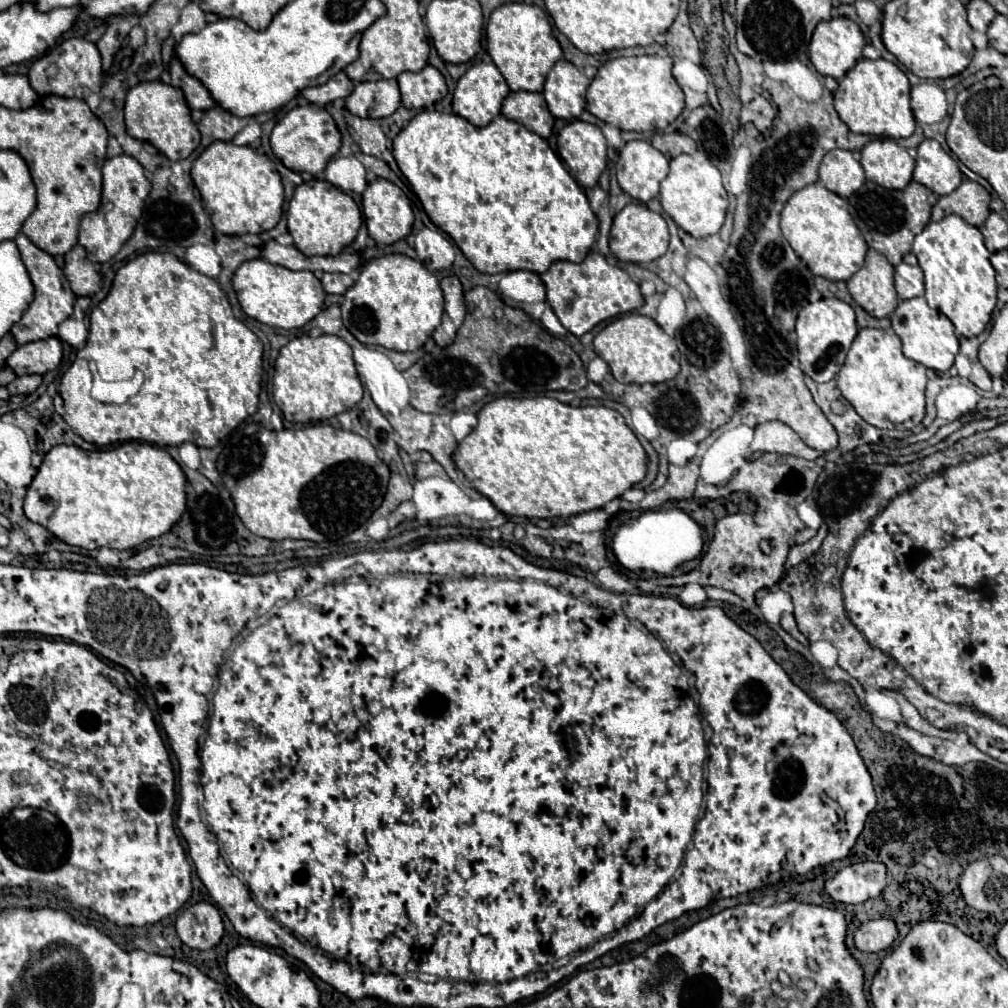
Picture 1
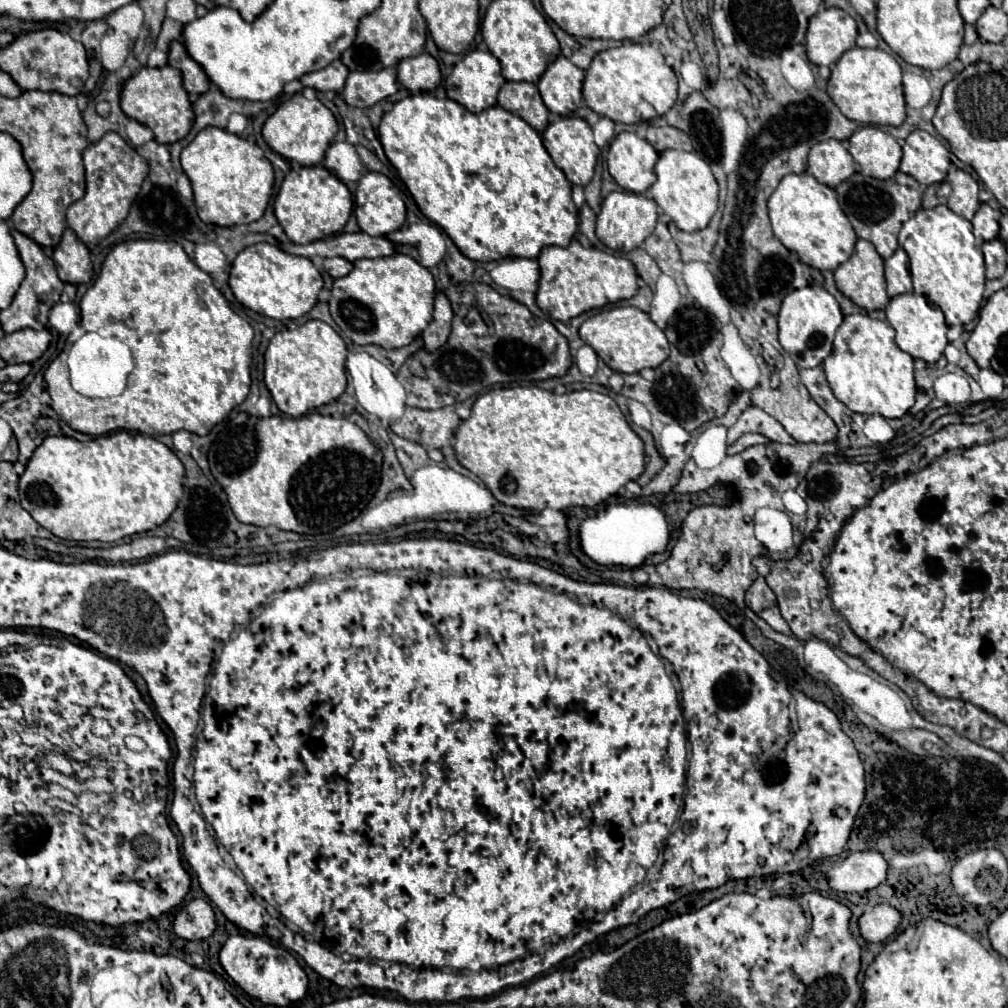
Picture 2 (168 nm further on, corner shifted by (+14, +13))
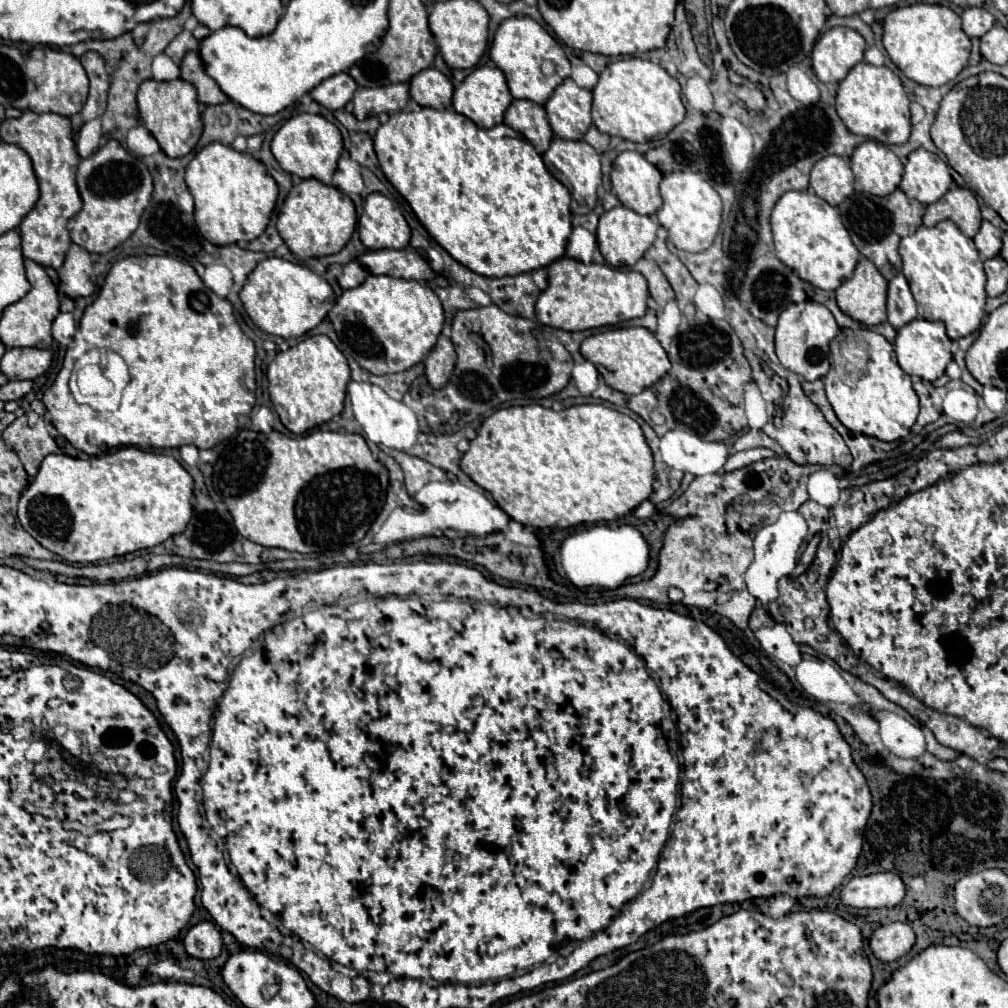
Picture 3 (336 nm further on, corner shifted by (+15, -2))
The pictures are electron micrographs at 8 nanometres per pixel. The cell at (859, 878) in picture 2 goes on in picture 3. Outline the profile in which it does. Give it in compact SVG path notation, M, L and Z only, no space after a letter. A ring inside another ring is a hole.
M874 873L852 877L842 887L842 903L858 909L896 907L906 895L906 887L898 873Z

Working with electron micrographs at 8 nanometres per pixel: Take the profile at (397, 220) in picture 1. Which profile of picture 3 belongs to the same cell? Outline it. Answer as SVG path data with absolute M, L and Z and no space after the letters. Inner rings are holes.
M372 193L364 199L364 213L358 221L360 241L376 249L404 249L410 243L410 227L404 215L394 207L394 203L380 195Z

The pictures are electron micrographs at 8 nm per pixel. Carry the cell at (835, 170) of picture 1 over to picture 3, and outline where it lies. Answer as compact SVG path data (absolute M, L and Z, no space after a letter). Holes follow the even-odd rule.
M828 155L812 167L810 187L818 197L836 207L854 193L852 169L842 157Z

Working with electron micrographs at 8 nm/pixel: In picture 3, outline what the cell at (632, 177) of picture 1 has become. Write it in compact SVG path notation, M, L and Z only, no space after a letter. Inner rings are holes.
M624 151L612 165L612 189L628 209L654 217L662 207L660 185L662 173L636 151Z

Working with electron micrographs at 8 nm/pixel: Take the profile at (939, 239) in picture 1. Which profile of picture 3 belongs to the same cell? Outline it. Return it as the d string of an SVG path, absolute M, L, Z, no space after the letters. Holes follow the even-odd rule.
M940 221L936 227L918 227L918 231L900 241L902 273L916 299L918 316L946 323L950 339L960 339L980 329L986 305L986 273L974 241L966 237L952 221Z

